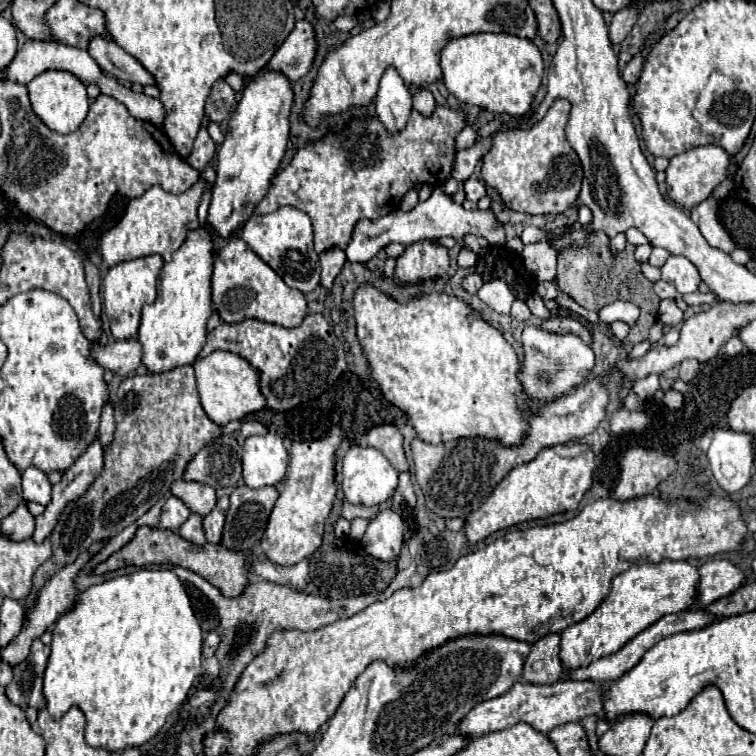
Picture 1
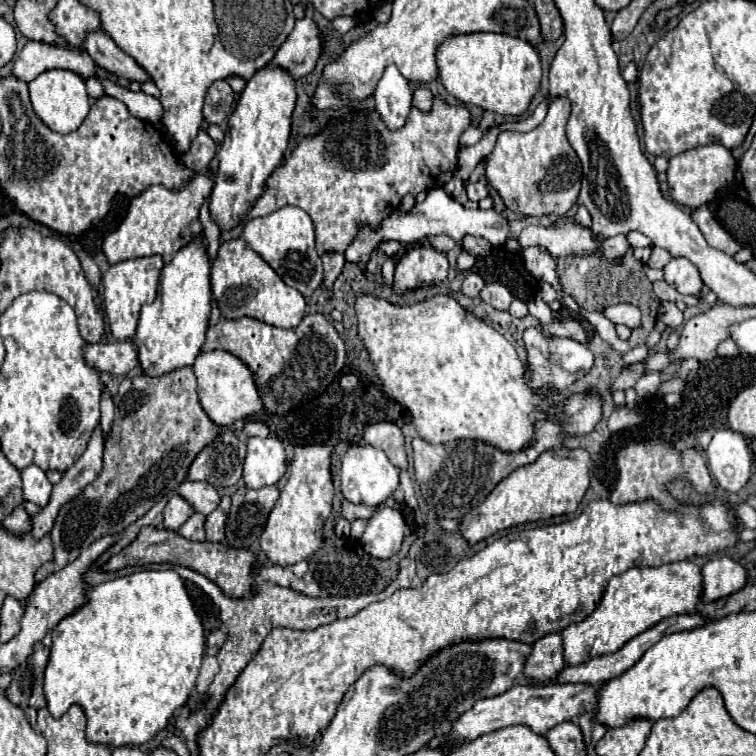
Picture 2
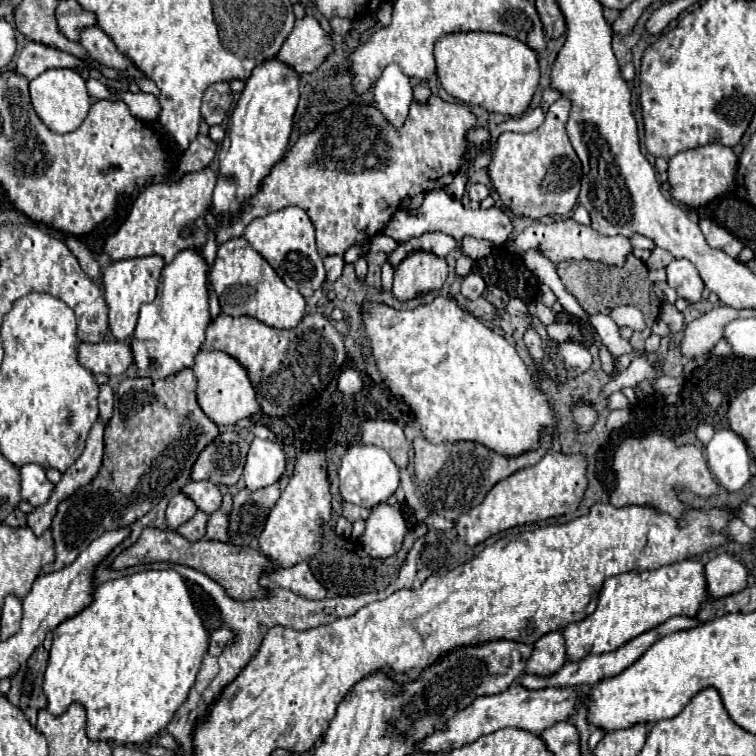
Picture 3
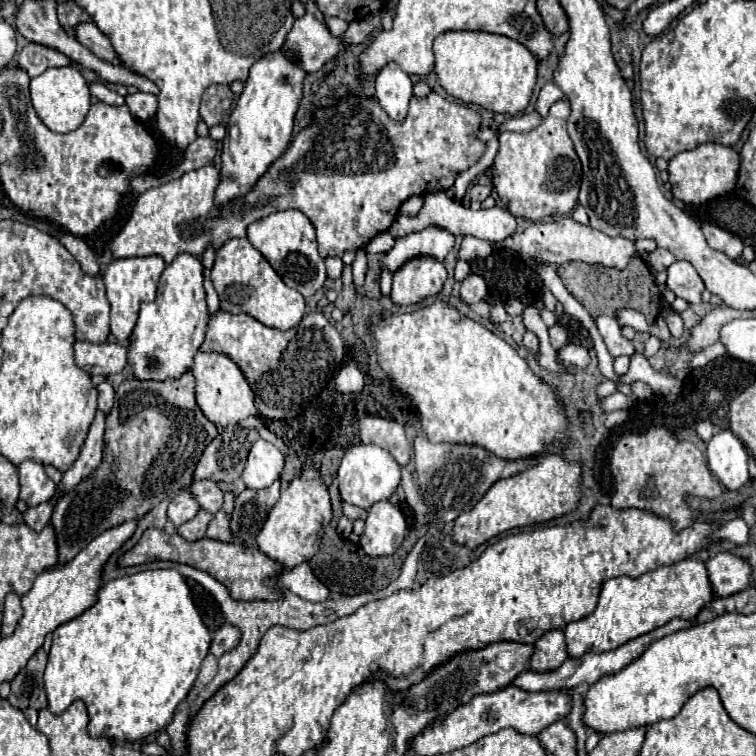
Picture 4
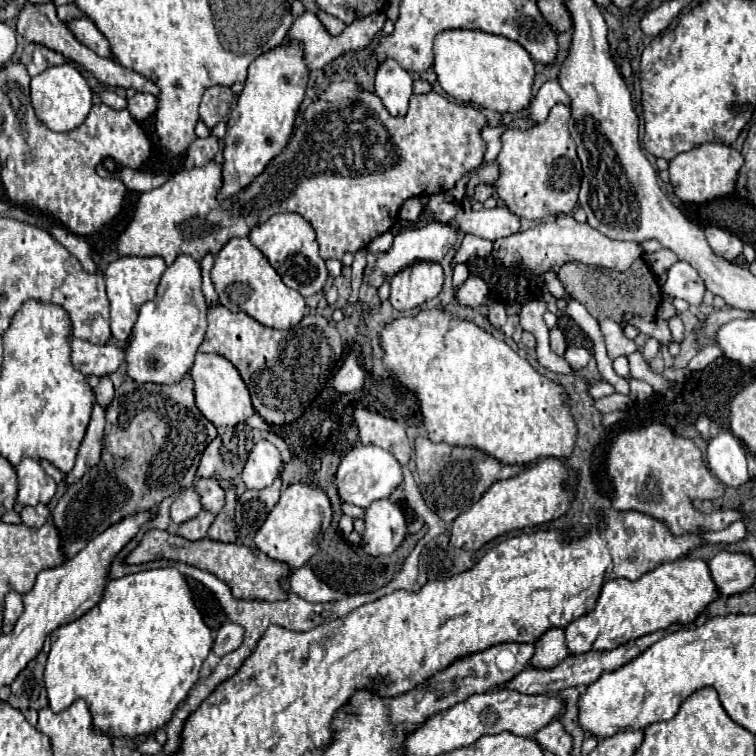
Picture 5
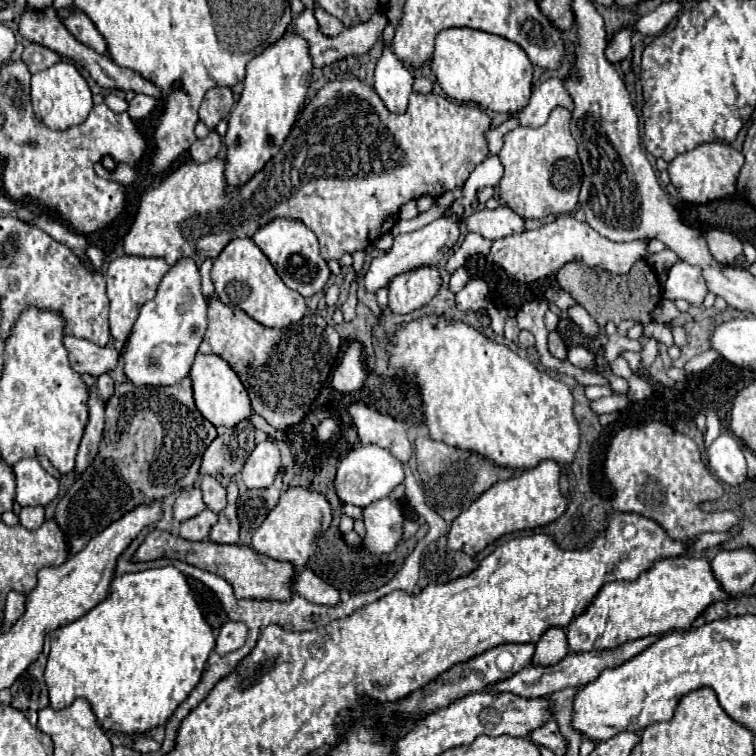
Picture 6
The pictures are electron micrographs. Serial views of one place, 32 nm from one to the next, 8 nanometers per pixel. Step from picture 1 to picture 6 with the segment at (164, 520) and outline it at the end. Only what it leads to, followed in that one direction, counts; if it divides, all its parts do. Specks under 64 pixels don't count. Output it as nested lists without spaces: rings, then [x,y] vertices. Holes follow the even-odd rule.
[[[194,486],[186,488],[186,490],[182,490],[182,494],[174,502],[174,520],[184,522],[188,518],[194,518],[202,510],[206,510],[206,506],[202,502],[202,492]]]

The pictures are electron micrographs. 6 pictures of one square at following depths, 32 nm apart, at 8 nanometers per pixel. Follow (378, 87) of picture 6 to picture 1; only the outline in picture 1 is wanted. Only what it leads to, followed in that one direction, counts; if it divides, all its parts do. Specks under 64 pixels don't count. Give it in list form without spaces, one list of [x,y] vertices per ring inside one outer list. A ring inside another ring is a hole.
[[[388,68],[380,80],[376,94],[376,118],[384,124],[390,134],[406,128],[412,112],[412,94],[394,68]]]

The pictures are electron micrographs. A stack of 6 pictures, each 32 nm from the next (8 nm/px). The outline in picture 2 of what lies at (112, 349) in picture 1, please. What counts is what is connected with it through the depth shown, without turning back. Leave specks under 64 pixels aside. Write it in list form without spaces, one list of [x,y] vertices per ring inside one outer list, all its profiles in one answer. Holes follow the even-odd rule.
[[[132,340],[112,344],[88,344],[84,358],[90,366],[110,372],[112,376],[126,376],[138,366],[138,352]]]

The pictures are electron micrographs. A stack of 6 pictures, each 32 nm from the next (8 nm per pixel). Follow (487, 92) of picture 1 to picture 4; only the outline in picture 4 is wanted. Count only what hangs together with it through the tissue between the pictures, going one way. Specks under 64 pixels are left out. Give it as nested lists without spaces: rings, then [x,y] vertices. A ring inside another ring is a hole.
[[[446,32],[434,40],[434,56],[438,82],[450,96],[510,116],[526,110],[536,86],[538,60],[518,40],[488,32]]]

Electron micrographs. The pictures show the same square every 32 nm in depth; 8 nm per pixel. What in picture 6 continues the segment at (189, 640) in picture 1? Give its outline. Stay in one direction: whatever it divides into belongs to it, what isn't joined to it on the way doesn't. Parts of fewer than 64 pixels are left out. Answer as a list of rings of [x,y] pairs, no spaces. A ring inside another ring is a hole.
[[[174,566],[142,570],[114,578],[106,600],[102,600],[76,622],[50,632],[50,640],[52,648],[44,671],[50,708],[62,710],[68,708],[76,698],[86,698],[102,730],[130,736],[144,734],[166,724],[172,712],[200,682],[204,664],[216,644],[212,628],[206,624],[184,574]]]

